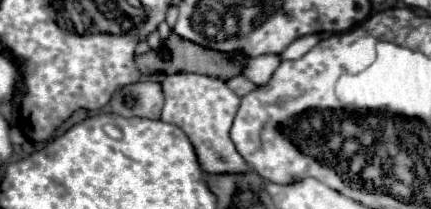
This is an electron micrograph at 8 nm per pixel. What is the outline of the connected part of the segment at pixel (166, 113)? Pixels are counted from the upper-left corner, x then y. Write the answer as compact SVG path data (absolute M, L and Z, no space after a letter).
M175 73L167 75L161 83L165 93L165 105L161 111L161 121L173 123L185 131L189 137L199 165L205 173L249 173L249 163L237 153L229 129L233 125L239 101L235 97L225 97L225 83L215 77L197 73Z

